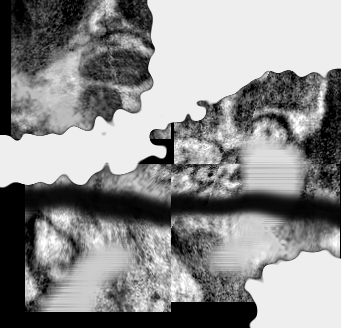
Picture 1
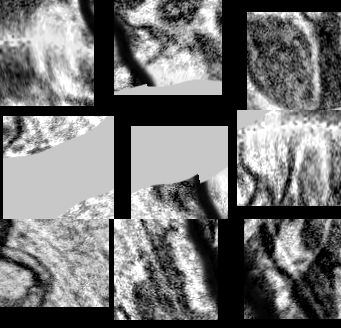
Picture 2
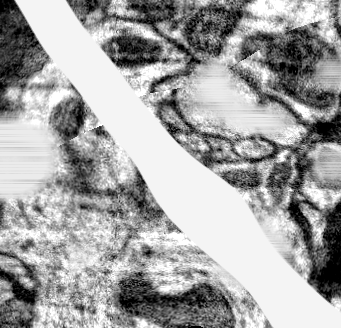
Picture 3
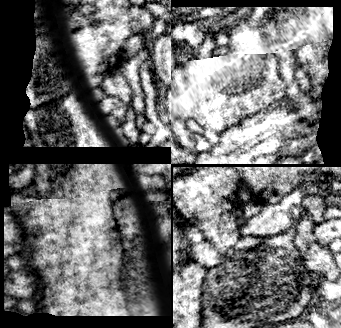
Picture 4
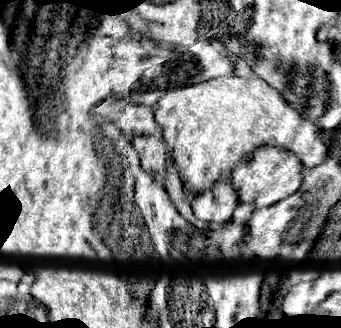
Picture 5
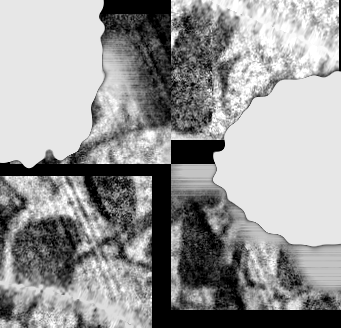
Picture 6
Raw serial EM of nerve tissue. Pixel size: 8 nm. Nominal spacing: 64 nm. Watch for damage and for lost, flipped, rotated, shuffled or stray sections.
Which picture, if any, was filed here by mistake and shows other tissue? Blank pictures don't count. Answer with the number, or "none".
4

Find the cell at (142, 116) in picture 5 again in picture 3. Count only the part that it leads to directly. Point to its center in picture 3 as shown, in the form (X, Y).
(169, 115)

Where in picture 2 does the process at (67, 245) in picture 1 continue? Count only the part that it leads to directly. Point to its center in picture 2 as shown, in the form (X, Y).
(25, 260)

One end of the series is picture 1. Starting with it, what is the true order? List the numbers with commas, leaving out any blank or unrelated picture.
1, 3, 2, 6, 5

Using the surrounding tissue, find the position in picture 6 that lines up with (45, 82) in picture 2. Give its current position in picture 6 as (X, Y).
(138, 124)

